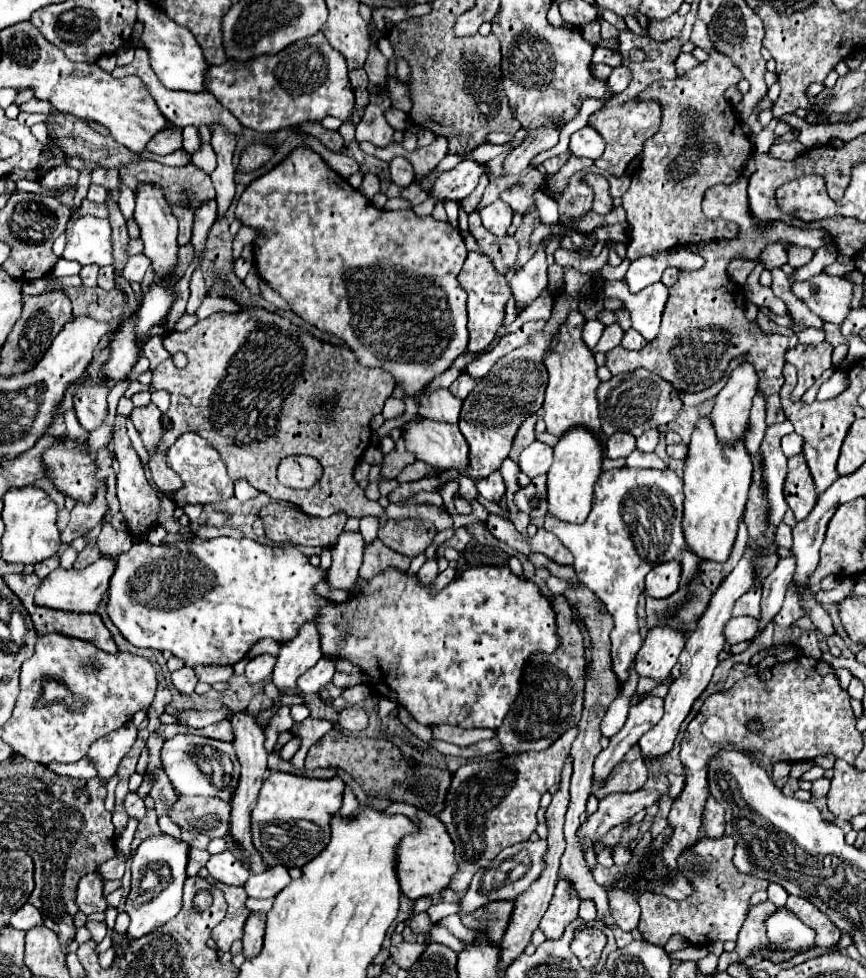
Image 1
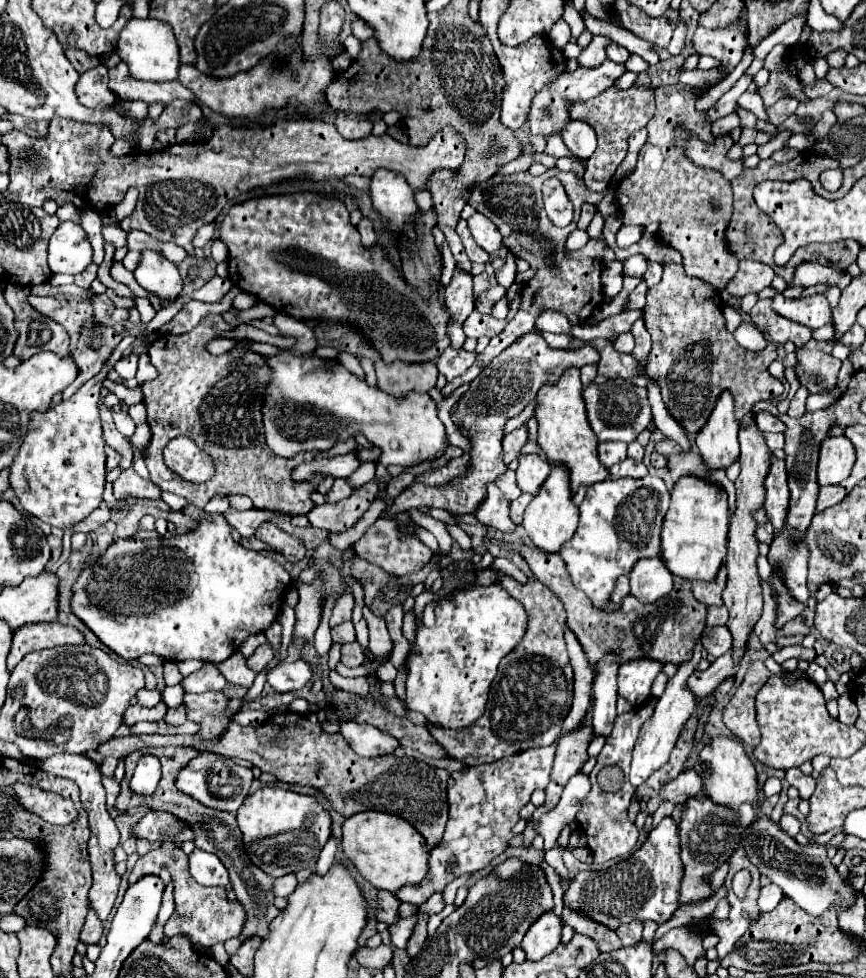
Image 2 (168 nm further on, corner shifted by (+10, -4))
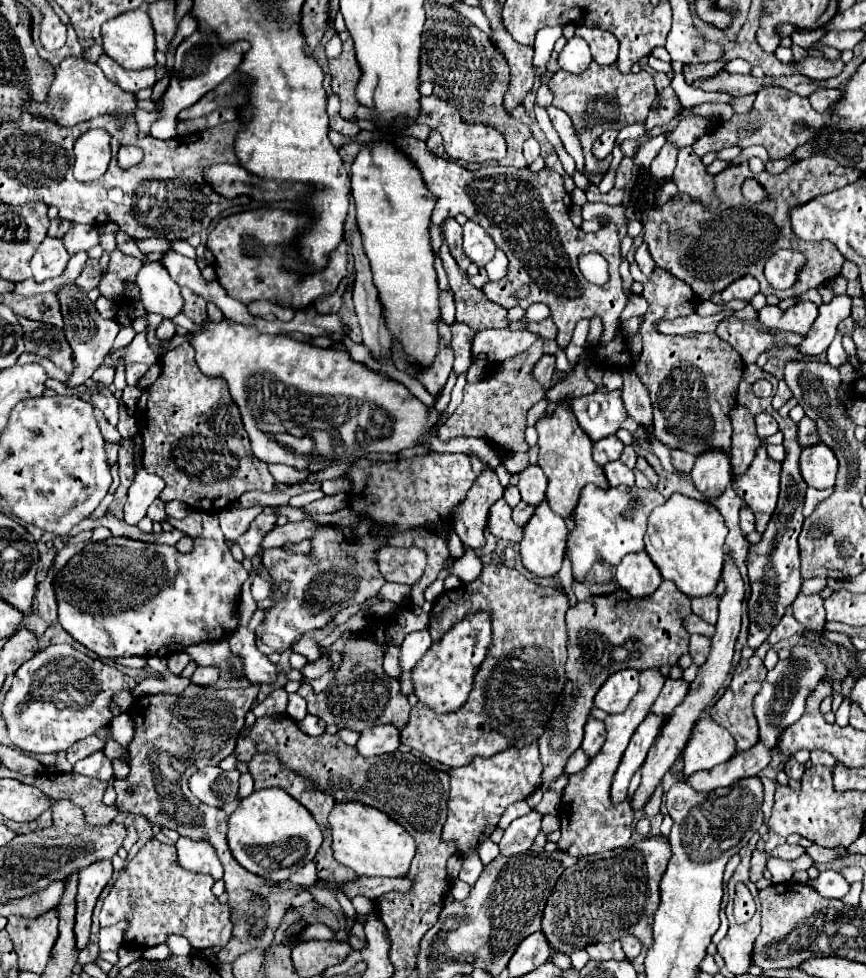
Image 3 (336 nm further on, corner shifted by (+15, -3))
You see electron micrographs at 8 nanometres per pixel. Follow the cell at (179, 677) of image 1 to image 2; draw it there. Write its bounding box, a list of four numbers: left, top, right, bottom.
[181,663,225,693]

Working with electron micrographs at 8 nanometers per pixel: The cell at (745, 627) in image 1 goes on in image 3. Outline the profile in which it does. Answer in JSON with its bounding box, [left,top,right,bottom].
[690,634,712,664]

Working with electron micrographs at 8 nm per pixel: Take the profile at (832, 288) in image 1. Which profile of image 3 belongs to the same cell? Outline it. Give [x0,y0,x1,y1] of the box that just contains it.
[760,300,818,334]

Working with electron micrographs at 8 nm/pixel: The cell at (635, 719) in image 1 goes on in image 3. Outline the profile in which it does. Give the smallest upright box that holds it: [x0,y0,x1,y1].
[500,810,544,856]

